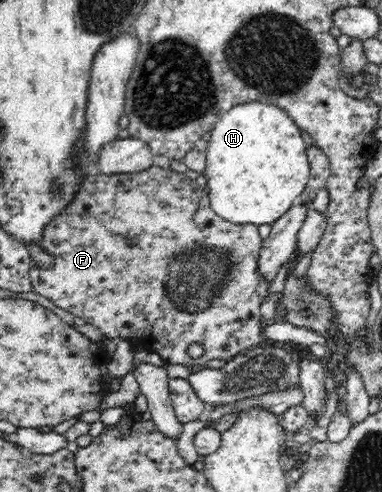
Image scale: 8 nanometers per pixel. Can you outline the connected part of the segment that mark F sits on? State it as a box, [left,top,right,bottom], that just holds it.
[30,164,273,367]

